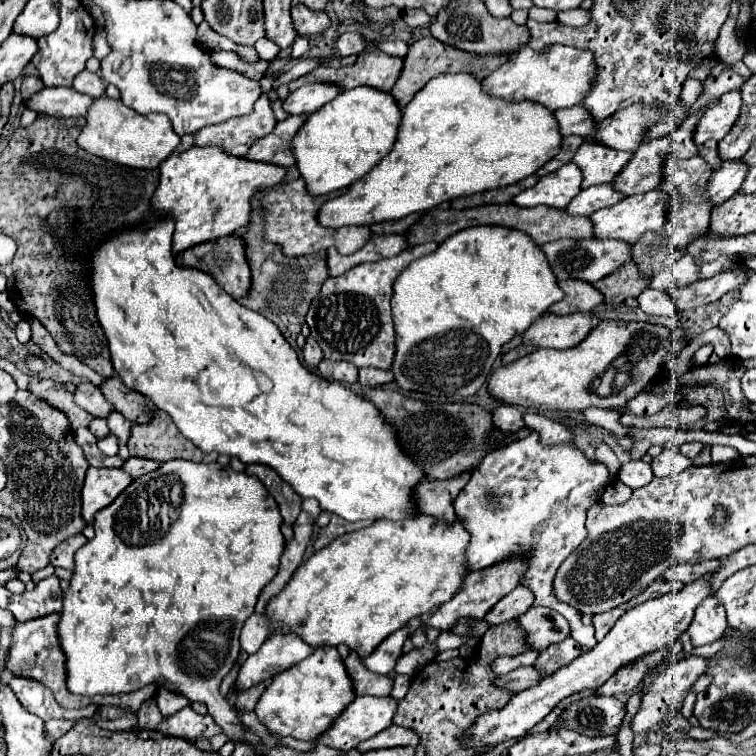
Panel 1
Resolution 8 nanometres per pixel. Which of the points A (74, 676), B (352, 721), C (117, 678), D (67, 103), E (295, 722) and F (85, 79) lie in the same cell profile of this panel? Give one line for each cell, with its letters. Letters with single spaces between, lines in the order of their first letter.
A C
B
D
E
F

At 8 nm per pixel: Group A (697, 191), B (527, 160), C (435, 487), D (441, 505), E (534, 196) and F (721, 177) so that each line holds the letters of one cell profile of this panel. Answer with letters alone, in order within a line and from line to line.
A
B
C D
E
F

